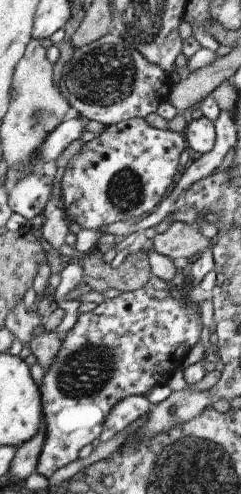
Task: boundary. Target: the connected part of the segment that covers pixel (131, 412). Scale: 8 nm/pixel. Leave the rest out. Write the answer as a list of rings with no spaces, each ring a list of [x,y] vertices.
[[[134,396],[126,398],[124,402],[118,402],[117,408],[106,421],[104,432],[98,438],[99,443],[112,440],[117,433],[129,428],[138,418],[146,418],[155,406],[146,396]]]

